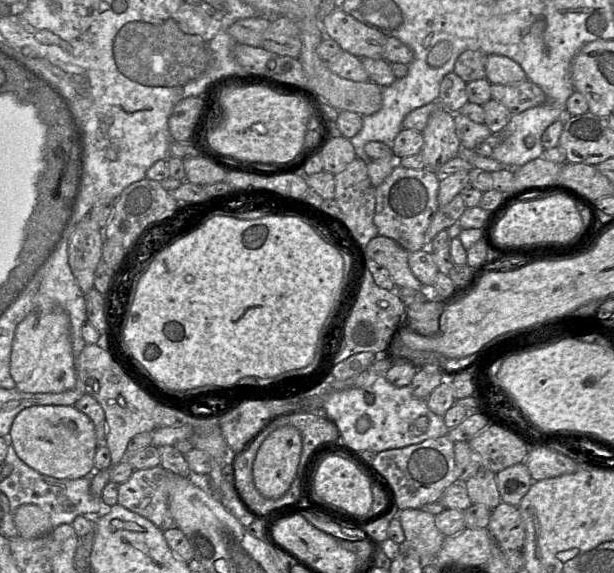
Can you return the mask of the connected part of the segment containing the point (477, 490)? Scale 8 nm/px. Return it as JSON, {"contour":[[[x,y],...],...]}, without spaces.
{"contour":[[[482,466],[464,485],[473,504],[482,504],[494,509],[502,502],[497,488],[496,474]]]}

